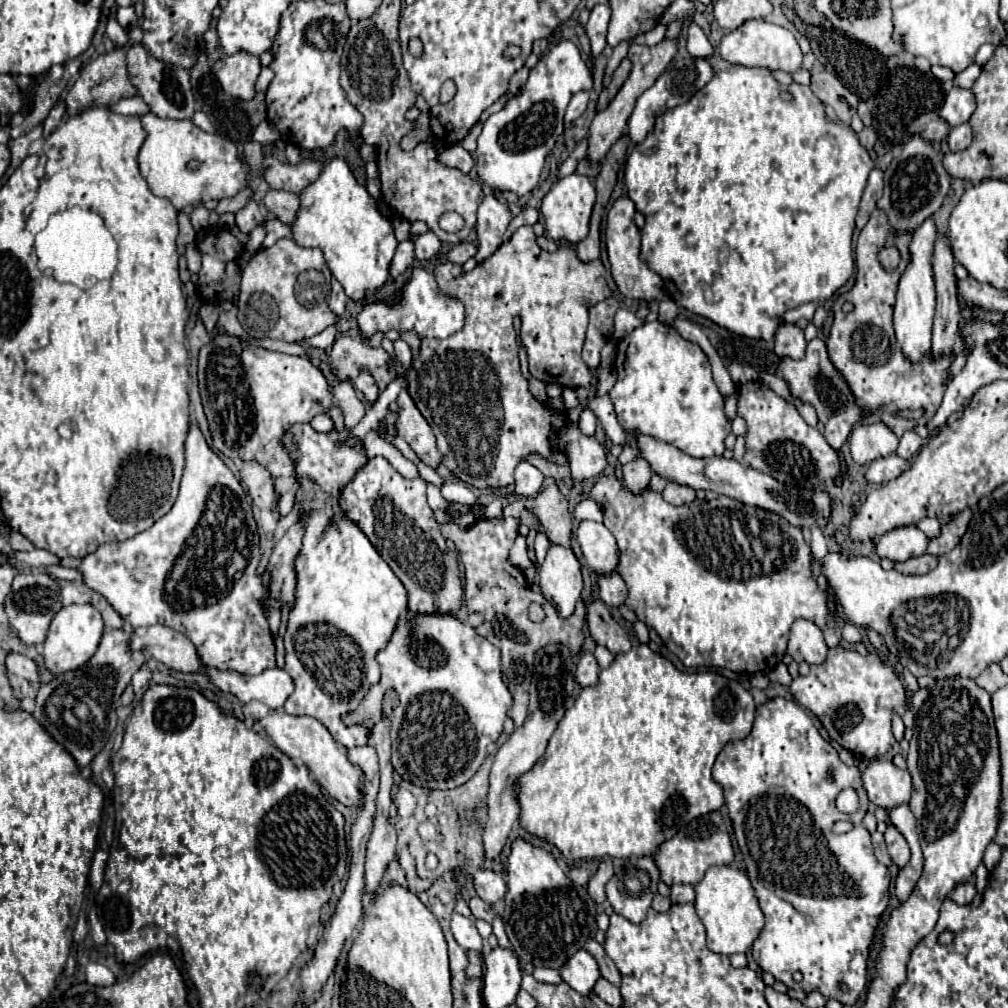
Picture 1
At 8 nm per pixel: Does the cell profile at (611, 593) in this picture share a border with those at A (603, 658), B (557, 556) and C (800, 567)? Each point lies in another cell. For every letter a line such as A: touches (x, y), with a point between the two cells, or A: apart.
A: apart
B: apart
C: touches (625, 584)

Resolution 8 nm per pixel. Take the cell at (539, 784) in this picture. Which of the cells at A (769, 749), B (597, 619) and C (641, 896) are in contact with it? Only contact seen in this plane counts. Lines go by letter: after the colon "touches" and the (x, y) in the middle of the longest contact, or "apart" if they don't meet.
A: touches (721, 750)
B: touches (624, 652)
C: touches (638, 856)

